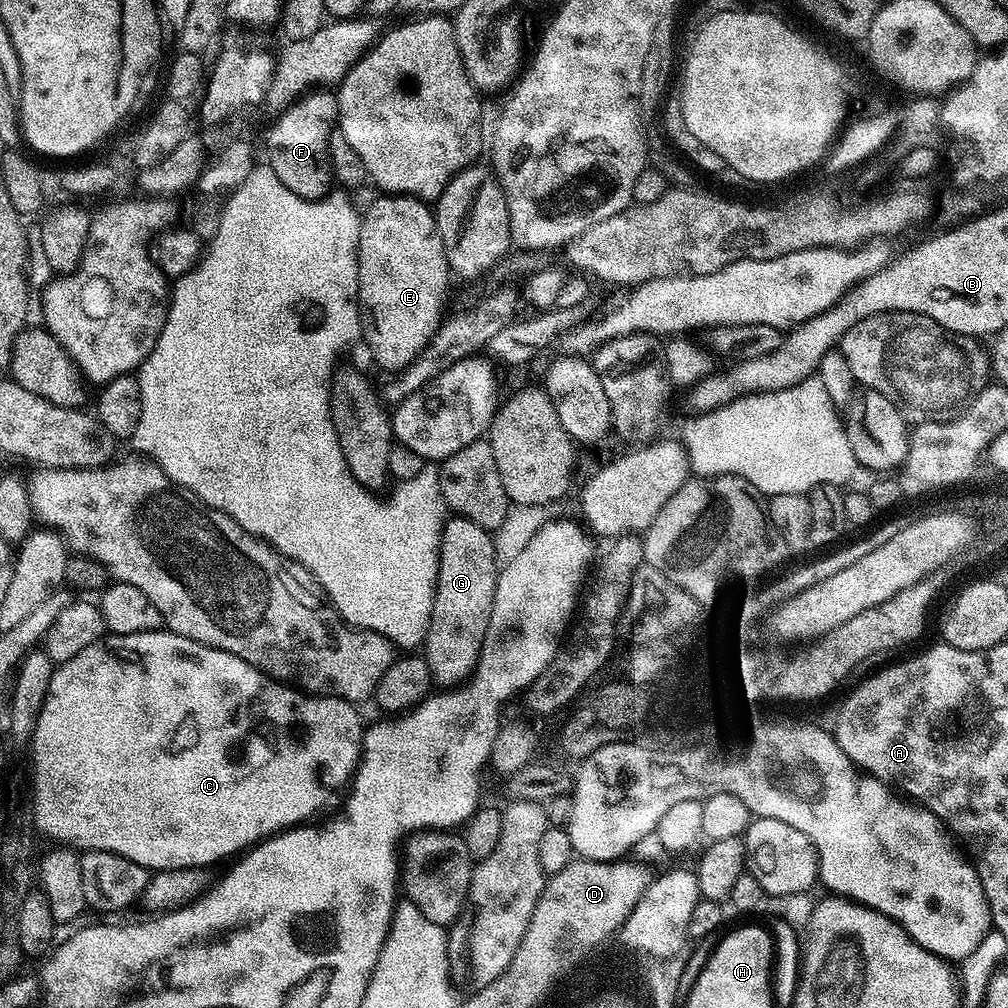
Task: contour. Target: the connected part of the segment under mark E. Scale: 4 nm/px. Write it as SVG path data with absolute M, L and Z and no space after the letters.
M380 194L377 197L377 200L368 209L363 209L360 218L360 237L358 238L358 250L356 251L356 257L358 258L358 294L356 299L360 302L360 331L363 343L368 343L368 348L372 351L373 358L382 367L389 368L389 373L396 374L415 362L416 357L424 351L424 347L432 341L432 335L440 329L440 325L446 316L444 299L448 296L450 269L442 246L442 238L438 234L436 213L425 201L418 200L415 196L398 196L395 194Z

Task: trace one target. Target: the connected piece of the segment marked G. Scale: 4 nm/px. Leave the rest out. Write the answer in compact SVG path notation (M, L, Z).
M453 515L445 519L440 535L440 561L436 575L436 593L432 599L432 617L424 636L422 655L433 681L441 689L460 686L476 670L476 662L486 638L490 610L498 575L493 533L466 518Z

